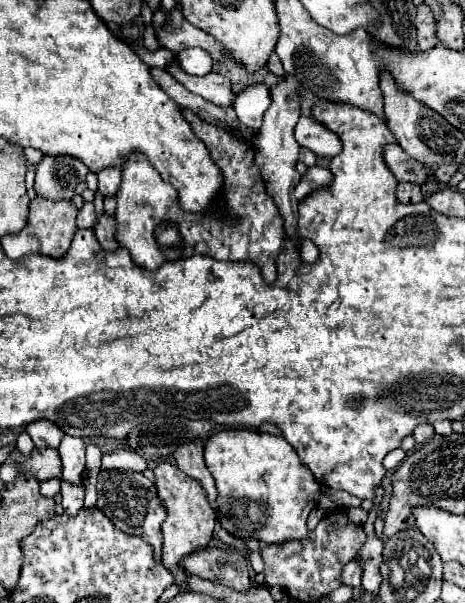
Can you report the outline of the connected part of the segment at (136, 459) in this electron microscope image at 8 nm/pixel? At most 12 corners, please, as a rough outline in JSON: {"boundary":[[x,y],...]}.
{"boundary":[[135,452],[103,454],[103,468],[144,472],[145,460]]}

